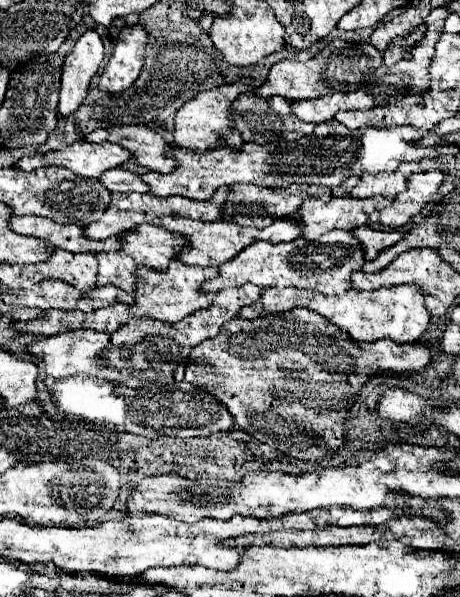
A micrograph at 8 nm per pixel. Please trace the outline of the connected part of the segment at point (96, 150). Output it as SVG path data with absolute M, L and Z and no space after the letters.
M75 142L75 144L67 146L67 150L49 152L45 156L41 156L41 154L23 156L23 160L17 164L17 168L37 170L37 168L47 168L47 166L63 166L63 168L73 170L79 176L99 178L105 170L119 168L119 166L127 164L131 158L133 158L133 154L125 148L121 148L119 144Z

